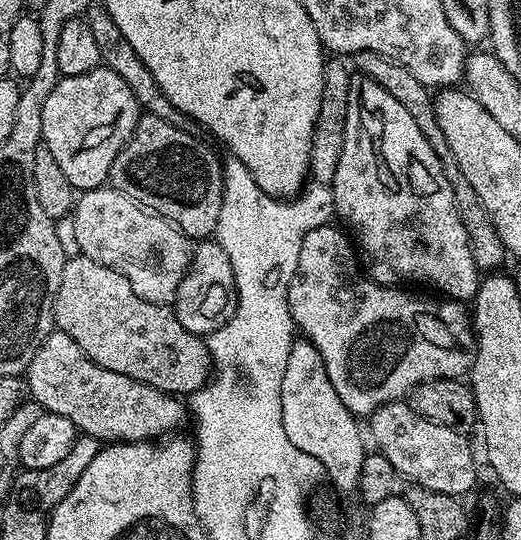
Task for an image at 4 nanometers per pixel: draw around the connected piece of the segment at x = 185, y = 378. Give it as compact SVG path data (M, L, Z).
M78 253L66 258L63 281L59 281L59 293L55 293L53 302L53 321L56 330L67 333L67 337L71 337L71 341L83 349L85 356L103 369L123 373L123 377L143 381L148 387L168 391L170 395L192 396L211 378L213 358L209 356L206 340L195 333L187 333L187 329L179 325L177 313L172 306L152 303L139 297L123 273L88 259L86 255Z

